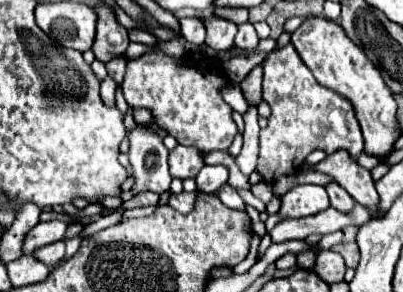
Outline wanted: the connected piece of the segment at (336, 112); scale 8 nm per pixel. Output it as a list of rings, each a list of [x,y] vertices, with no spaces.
[[[291,44],[285,48],[279,48],[275,52],[269,52],[263,62],[263,100],[271,106],[269,124],[259,134],[261,150],[259,150],[259,160],[257,160],[257,172],[265,178],[265,182],[271,184],[285,174],[295,174],[299,170],[299,166],[303,164],[303,160],[307,158],[307,154],[311,154],[317,148],[327,148],[329,154],[333,154],[337,150],[347,150],[353,158],[363,152],[363,136],[361,136],[361,128],[355,118],[351,102],[347,98],[335,94],[333,90],[323,88],[313,78],[309,68],[299,60],[299,56],[295,54],[295,48]]]

